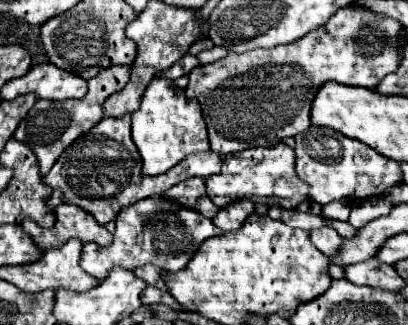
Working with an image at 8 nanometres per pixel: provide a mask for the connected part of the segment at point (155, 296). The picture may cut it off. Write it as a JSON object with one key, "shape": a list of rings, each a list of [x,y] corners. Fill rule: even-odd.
{"shape":[[[147,285],[145,291],[141,293],[141,301],[143,305],[151,305],[151,303],[163,303],[163,305],[169,305],[173,309],[181,309],[181,305],[177,305],[177,301],[173,301],[173,295],[169,295],[167,291],[161,291],[153,285]]]}

